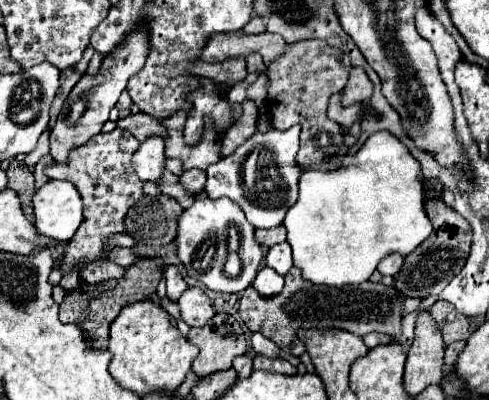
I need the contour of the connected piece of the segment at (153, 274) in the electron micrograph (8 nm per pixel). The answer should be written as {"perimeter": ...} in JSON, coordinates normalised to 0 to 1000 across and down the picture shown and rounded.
{"perimeter":[[[288,643],[280,658],[272,658],[272,663],[264,663],[256,673],[252,693],[239,698],[239,713],[231,723],[211,728],[198,743],[182,743],[178,728],[170,733],[170,713],[174,708],[166,703],[149,728],[133,733],[133,748],[121,763],[121,798],[129,808],[153,808],[178,838],[178,853],[186,858],[190,873],[219,873],[219,858],[223,858],[223,813],[235,803],[235,793],[243,788],[243,778],[260,758],[305,748],[321,728],[321,713],[325,713],[325,703],[333,693],[333,678],[337,678],[337,663],[333,663],[329,643]]]}

